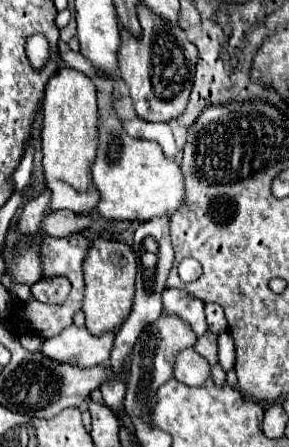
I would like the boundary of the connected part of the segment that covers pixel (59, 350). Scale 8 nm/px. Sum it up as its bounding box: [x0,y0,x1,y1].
[43,327,115,365]

